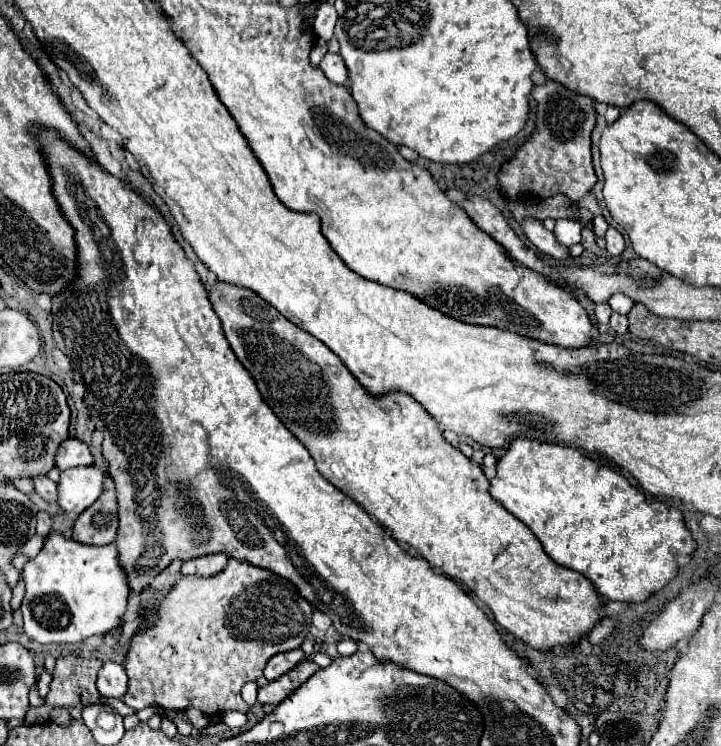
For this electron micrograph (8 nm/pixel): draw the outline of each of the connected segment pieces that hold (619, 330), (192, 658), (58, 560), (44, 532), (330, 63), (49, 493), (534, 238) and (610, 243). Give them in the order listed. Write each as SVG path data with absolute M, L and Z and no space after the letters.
M612 314L610 318L610 328L616 332L616 334L624 334L628 330L628 318L624 314Z
M230 558L226 572L208 580L180 578L158 606L158 622L138 630L130 638L130 648L124 658L128 692L122 700L134 710L148 706L158 706L162 710L198 708L206 716L228 710L248 712L248 704L240 696L242 686L260 678L266 662L274 654L300 648L310 632L310 624L312 606L298 594L292 582L246 562Z
M52 532L40 554L22 568L26 594L22 600L24 632L40 644L82 642L94 634L102 636L122 624L130 588L118 564L116 544L86 546Z
M40 512L36 534L40 534L40 536L48 536L50 532L52 532L52 518L50 518L46 512Z
M326 54L320 62L320 68L326 74L326 78L330 78L332 82L336 82L336 84L348 82L348 70L346 70L346 64L340 54Z
M34 476L32 482L34 482L34 490L36 490L46 502L56 502L56 498L58 498L56 482L52 482L48 476Z
M526 220L526 222L522 224L522 230L524 230L526 238L528 238L540 252L544 252L546 256L556 258L556 260L566 260L566 258L570 256L568 248L562 246L562 244L558 244L558 240L554 238L554 234L548 232L548 230L542 226L542 222Z
M610 226L608 232L606 232L606 236L604 236L604 240L606 240L606 252L608 252L608 256L616 258L616 256L620 256L624 252L624 238L622 238L622 234L616 228Z

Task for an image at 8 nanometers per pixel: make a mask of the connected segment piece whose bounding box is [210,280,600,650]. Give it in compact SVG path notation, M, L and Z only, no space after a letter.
M216 280L210 288L210 302L222 322L230 348L254 378L272 412L306 446L318 472L386 526L394 540L410 544L440 574L466 584L492 610L502 628L532 648L550 650L556 644L578 642L596 626L600 620L600 598L592 582L546 556L532 530L490 496L490 482L482 468L444 440L436 420L420 402L402 392L388 392L378 398L368 394L330 348L290 324L250 288Z

